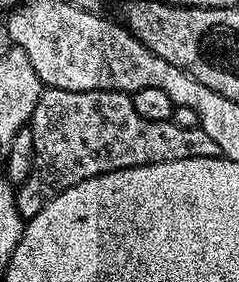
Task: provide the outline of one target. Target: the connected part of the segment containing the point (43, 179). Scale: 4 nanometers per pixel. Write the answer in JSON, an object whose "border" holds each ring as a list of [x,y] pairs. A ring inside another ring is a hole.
{"border":[[[45,87],[38,106],[34,106],[30,127],[34,142],[30,174],[16,188],[16,205],[25,221],[32,220],[62,190],[95,176],[158,162],[220,155],[218,145],[200,127],[187,128],[171,120],[150,122],[150,118],[142,118],[127,92],[75,92]]]}

